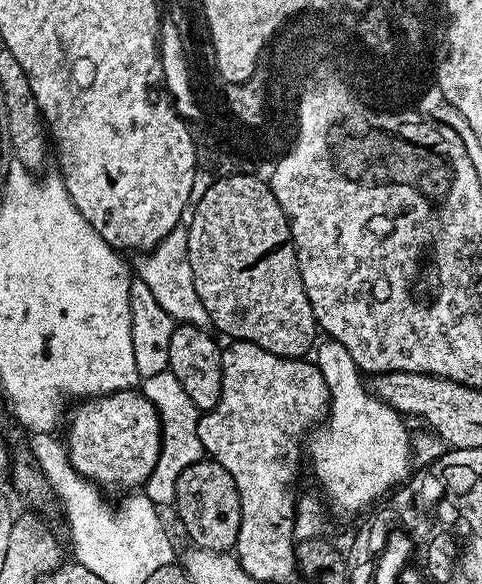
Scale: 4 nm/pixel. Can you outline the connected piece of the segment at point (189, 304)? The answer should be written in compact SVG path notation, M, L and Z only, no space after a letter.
M181 225L175 227L157 247L150 253L139 256L134 263L134 271L138 279L145 282L153 294L154 301L159 303L166 313L177 324L189 323L195 327L209 326L206 305L198 297L198 289L194 289L194 273L188 260L188 228Z

